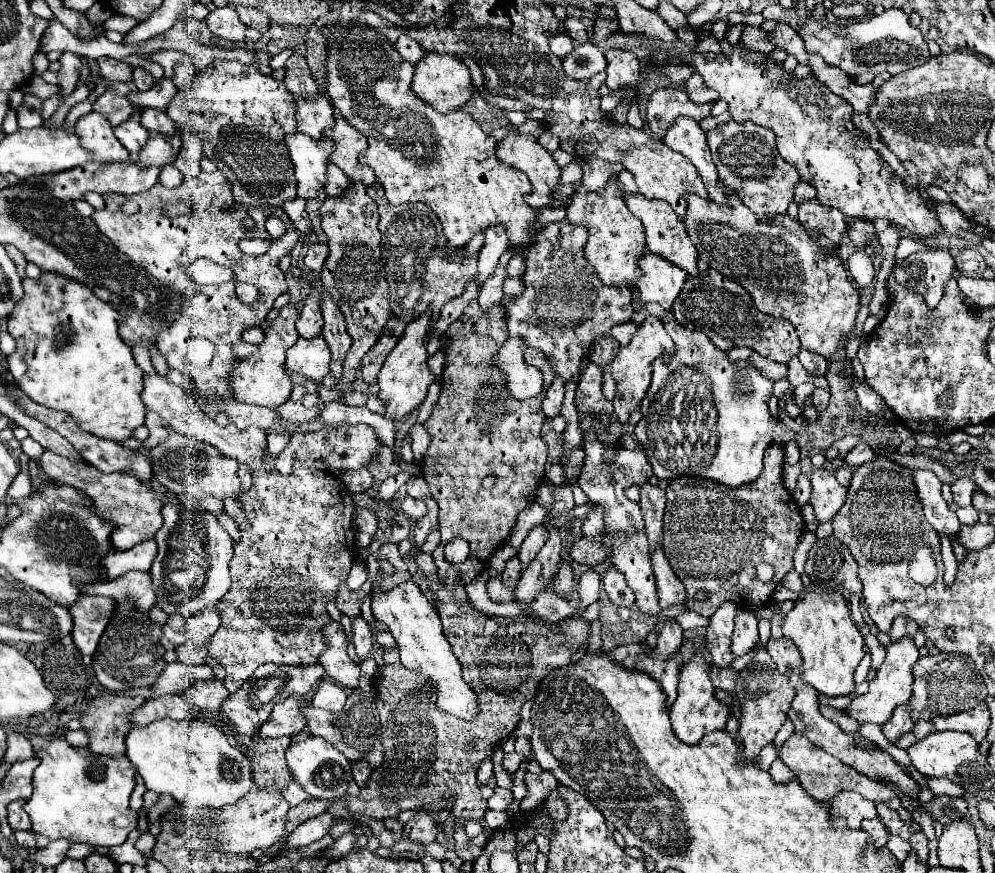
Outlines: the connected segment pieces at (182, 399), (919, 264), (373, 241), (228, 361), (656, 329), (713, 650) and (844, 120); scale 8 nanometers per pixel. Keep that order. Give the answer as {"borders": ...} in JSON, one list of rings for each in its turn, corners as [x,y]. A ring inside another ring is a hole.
{"borders":[[[[152,371],[144,377],[142,403],[148,411],[158,413],[168,425],[172,425],[178,433],[186,433],[196,437],[198,441],[210,443],[228,457],[234,457],[240,463],[246,463],[252,475],[252,487],[246,495],[240,497],[242,511],[250,529],[238,529],[240,539],[234,543],[234,555],[230,559],[232,587],[224,595],[224,599],[216,605],[220,613],[220,627],[212,635],[208,643],[208,655],[220,663],[226,671],[224,685],[230,693],[238,691],[246,677],[250,677],[260,665],[276,663],[276,665],[310,665],[318,661],[318,655],[324,651],[322,643],[322,627],[330,621],[326,611],[326,603],[336,601],[338,589],[346,583],[350,567],[354,563],[356,549],[356,527],[352,523],[352,515],[356,511],[356,501],[352,493],[344,487],[344,483],[326,471],[318,471],[312,467],[294,467],[290,475],[280,475],[278,471],[266,471],[262,465],[262,455],[266,451],[266,433],[258,427],[238,429],[232,423],[222,427],[214,419],[210,419],[194,401],[186,395],[186,391],[174,383],[170,383],[160,373]]],[[[936,249],[936,251],[916,253],[904,259],[896,267],[894,277],[908,291],[922,295],[924,303],[930,309],[934,309],[938,307],[946,283],[952,279],[952,273],[954,273],[952,255],[946,249]]],[[[352,183],[340,197],[328,197],[322,205],[322,229],[328,235],[330,255],[322,269],[320,281],[338,303],[340,311],[346,317],[348,335],[352,337],[352,347],[344,359],[344,375],[340,383],[346,383],[346,391],[336,385],[332,389],[318,387],[316,395],[320,401],[342,401],[344,393],[352,391],[356,381],[356,369],[362,357],[368,353],[372,343],[378,341],[384,325],[388,323],[392,311],[388,301],[388,283],[386,283],[386,269],[382,263],[380,253],[380,233],[378,233],[378,207],[366,195],[366,187],[362,183]]],[[[220,171],[200,173],[198,177],[184,179],[176,189],[166,189],[158,183],[138,195],[106,195],[104,199],[106,207],[102,211],[94,211],[92,215],[92,221],[102,235],[106,235],[122,253],[134,259],[134,263],[150,271],[160,283],[185,295],[188,305],[180,306],[174,321],[168,323],[156,339],[160,353],[168,361],[168,367],[190,377],[196,389],[210,399],[230,395],[226,373],[230,373],[236,365],[236,357],[232,353],[234,343],[242,341],[244,329],[260,325],[266,319],[274,299],[288,287],[278,261],[290,253],[298,241],[298,231],[294,229],[292,221],[282,209],[246,209],[236,205],[230,183]],[[130,200],[140,205],[140,211],[132,217],[126,217],[120,211],[120,205]],[[174,201],[188,201],[192,205],[194,219],[164,217],[164,209]],[[268,215],[282,219],[286,233],[278,239],[272,239],[272,247],[262,257],[242,253],[238,249],[240,239],[270,239],[270,233],[264,227]],[[244,219],[247,229],[242,227]],[[236,281],[258,285],[260,299],[252,305],[240,303],[234,295]]],[[[648,317],[636,331],[634,339],[626,345],[626,347],[620,347],[616,359],[612,361],[610,365],[610,373],[616,381],[616,395],[612,399],[614,403],[614,413],[618,417],[620,423],[626,423],[630,413],[640,405],[640,401],[646,397],[646,391],[650,387],[650,379],[652,379],[652,363],[656,359],[664,359],[666,363],[672,359],[674,355],[674,341],[670,339],[670,335],[666,333],[664,325],[660,319],[656,317]]],[[[722,603],[718,611],[710,617],[706,627],[706,649],[712,655],[712,665],[716,667],[730,667],[734,655],[730,651],[730,639],[734,629],[734,617],[738,615],[738,605]],[[710,645],[710,647],[708,647]]],[[[734,47],[732,51],[732,61],[728,61],[724,55],[696,55],[696,53],[684,53],[682,59],[674,59],[674,63],[692,63],[694,71],[704,77],[704,85],[712,87],[720,93],[720,99],[728,103],[728,109],[734,117],[734,121],[744,123],[752,121],[762,127],[768,127],[776,133],[778,137],[778,151],[780,155],[796,167],[800,173],[800,179],[810,183],[816,189],[816,199],[826,205],[842,211],[846,217],[860,217],[866,221],[872,219],[888,219],[890,225],[898,225],[902,231],[910,235],[920,235],[920,237],[930,237],[942,231],[942,225],[934,213],[924,205],[924,199],[920,197],[918,191],[908,193],[906,187],[902,185],[902,179],[896,177],[896,173],[888,167],[888,163],[868,147],[866,135],[854,127],[850,121],[852,107],[834,95],[824,83],[820,83],[814,75],[806,79],[796,79],[792,75],[786,75],[782,67],[774,65],[770,55],[766,53],[752,53],[742,47]]]]}

